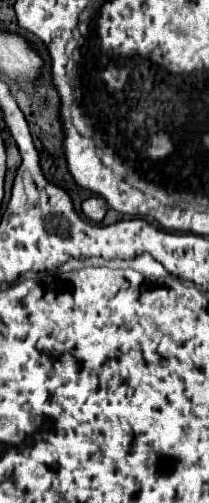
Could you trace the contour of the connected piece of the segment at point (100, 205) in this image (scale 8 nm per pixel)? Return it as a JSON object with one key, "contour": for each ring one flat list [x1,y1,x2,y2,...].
{"contour":[[89,197,83,201,83,213,87,219,101,223,107,213,107,201,103,197]]}

